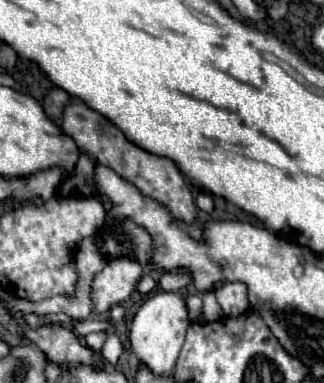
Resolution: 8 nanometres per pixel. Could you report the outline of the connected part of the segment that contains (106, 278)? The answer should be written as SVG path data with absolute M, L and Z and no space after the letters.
M124 256L108 260L104 270L94 278L94 312L102 314L116 304L126 302L136 290L138 280L142 278L142 266Z

